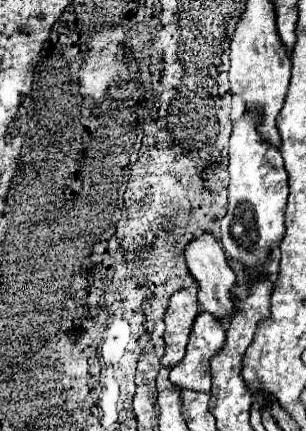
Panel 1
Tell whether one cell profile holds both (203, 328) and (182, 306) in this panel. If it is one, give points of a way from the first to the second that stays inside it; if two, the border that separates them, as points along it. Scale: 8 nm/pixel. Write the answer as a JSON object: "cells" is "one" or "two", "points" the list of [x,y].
{"cells":"two","points":[[170,367],[175,367],[185,357],[189,336],[191,330],[193,329],[193,324],[195,323],[197,316],[199,316],[200,314],[200,311]]}

